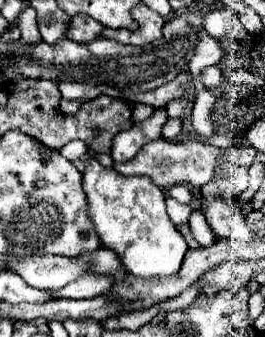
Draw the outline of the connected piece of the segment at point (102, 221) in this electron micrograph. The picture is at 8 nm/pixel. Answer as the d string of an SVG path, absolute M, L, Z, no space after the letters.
M89 157L83 171L83 191L87 197L87 215L103 247L113 249L125 269L141 279L175 275L187 253L185 237L175 229L165 211L165 195L147 177L125 177L115 169L103 167Z

